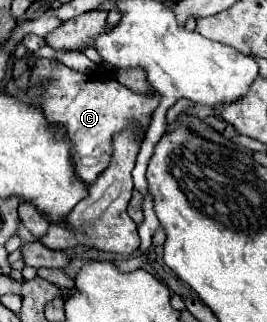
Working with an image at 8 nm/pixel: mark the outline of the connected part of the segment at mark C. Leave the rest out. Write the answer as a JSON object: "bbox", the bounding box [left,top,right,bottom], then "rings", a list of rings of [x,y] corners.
{"bbox":[30,60,160,184],"rings":[[[36,60],[30,84],[40,84],[42,80],[48,82],[44,86],[44,98],[42,108],[46,114],[46,120],[52,128],[62,128],[64,136],[72,144],[72,166],[76,168],[76,176],[80,176],[84,182],[92,184],[98,174],[110,164],[112,158],[112,136],[126,128],[132,120],[140,122],[142,126],[148,126],[148,120],[156,106],[160,104],[160,96],[140,96],[132,90],[118,84],[112,76],[100,78],[92,74],[82,74],[66,68],[58,60]]]}

